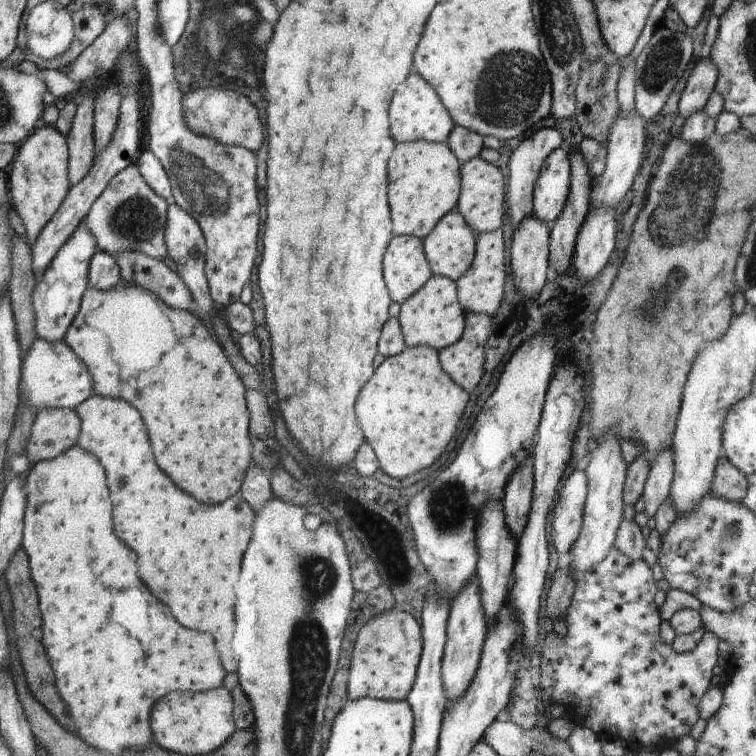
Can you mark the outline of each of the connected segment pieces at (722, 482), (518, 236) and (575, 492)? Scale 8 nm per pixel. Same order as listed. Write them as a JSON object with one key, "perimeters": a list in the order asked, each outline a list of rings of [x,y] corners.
{"perimeters":[[[[725,455],[718,462],[713,479],[712,495],[740,503],[747,494],[747,476],[737,470]]],[[[532,214],[514,230],[512,240],[511,273],[514,286],[526,298],[534,298],[546,284],[548,270],[548,226]]],[[[574,470],[559,492],[554,510],[554,547],[560,553],[569,552],[580,537],[584,525],[585,502],[588,500],[588,476],[582,470]]]]}

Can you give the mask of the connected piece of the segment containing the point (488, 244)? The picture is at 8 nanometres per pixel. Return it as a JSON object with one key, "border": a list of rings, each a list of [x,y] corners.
{"border":[[[502,230],[490,233],[479,233],[477,239],[477,257],[470,269],[458,278],[458,303],[464,313],[479,313],[492,316],[498,311],[498,306],[504,296],[504,282],[506,282],[506,264],[504,264],[504,238]]]}

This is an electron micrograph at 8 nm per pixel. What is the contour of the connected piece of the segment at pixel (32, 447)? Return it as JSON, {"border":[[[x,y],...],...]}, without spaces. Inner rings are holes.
{"border":[[[76,409],[39,412],[26,455],[36,463],[62,457],[81,441],[83,421]]]}

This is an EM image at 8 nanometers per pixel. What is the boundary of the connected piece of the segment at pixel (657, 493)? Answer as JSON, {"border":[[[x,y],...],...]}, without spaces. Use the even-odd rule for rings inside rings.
{"border":[[[672,448],[662,451],[651,464],[649,477],[645,485],[644,513],[654,517],[659,507],[669,498],[669,491],[675,474],[674,454]]]}

